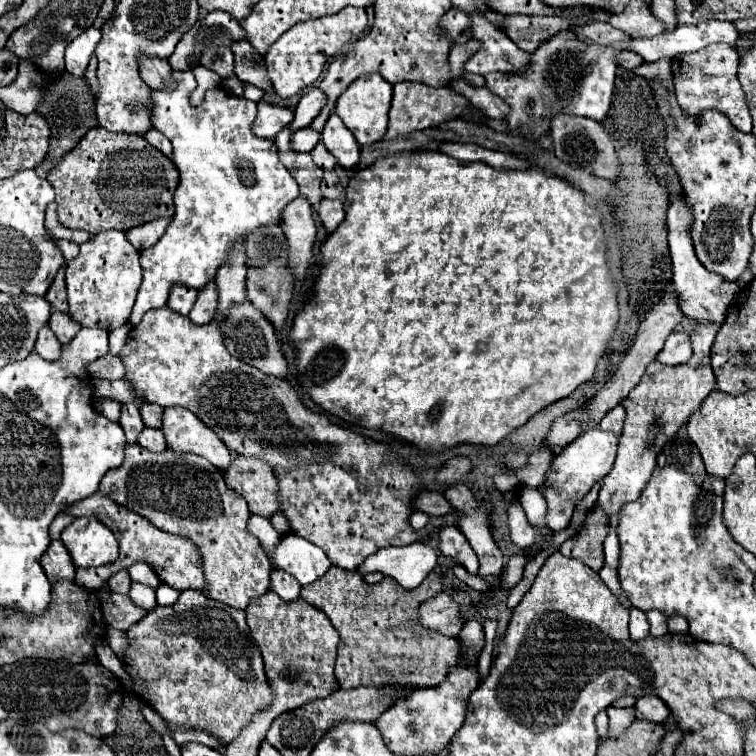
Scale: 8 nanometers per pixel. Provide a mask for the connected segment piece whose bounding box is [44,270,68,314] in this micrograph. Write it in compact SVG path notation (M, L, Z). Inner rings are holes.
M60 270L50 286L50 290L44 296L54 312L66 312L68 314L68 300L66 300L66 284L64 284L64 270Z

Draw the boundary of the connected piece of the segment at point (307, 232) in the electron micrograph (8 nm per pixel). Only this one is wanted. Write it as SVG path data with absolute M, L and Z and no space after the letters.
M296 198L290 202L290 206L282 212L282 222L280 222L288 246L290 246L290 272L296 278L306 276L312 260L312 246L316 240L316 226L314 226L314 216L312 208L306 202L306 198Z

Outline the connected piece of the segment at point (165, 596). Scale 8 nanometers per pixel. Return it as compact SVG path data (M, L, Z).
M160 584L160 586L156 588L156 598L158 598L158 604L160 604L160 606L170 606L170 604L174 604L174 602L178 600L178 596L180 596L180 590L174 590L172 586Z

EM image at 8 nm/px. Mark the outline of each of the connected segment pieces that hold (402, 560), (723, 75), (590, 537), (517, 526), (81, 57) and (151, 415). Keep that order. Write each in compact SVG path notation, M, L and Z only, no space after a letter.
M414 542L410 546L400 548L382 548L358 568L360 574L382 572L394 578L404 588L416 588L436 566L436 550L422 542Z
M714 44L714 46L704 46L700 52L678 54L672 58L676 98L688 116L698 116L704 110L714 108L714 110L724 112L740 132L750 132L752 116L746 104L744 90L736 76L740 54L736 48L730 48L730 46L724 46L724 48L726 48L724 56L722 56L722 44Z
M596 504L588 514L588 524L580 530L578 536L566 540L558 550L566 558L576 558L590 566L594 572L600 572L604 566L604 550L602 542L608 536L608 522L602 508Z
M512 502L508 514L510 514L508 520L510 520L510 536L512 536L512 542L518 544L522 550L530 550L536 544L536 532L526 522L526 516L520 512L520 504L518 502Z
M90 26L86 28L78 38L74 38L74 42L70 42L70 46L66 48L66 72L74 74L74 76L82 76L90 56L94 54L94 46L100 40L100 30Z
M142 404L140 406L140 414L142 414L142 422L148 428L160 428L162 426L162 406L156 404Z

